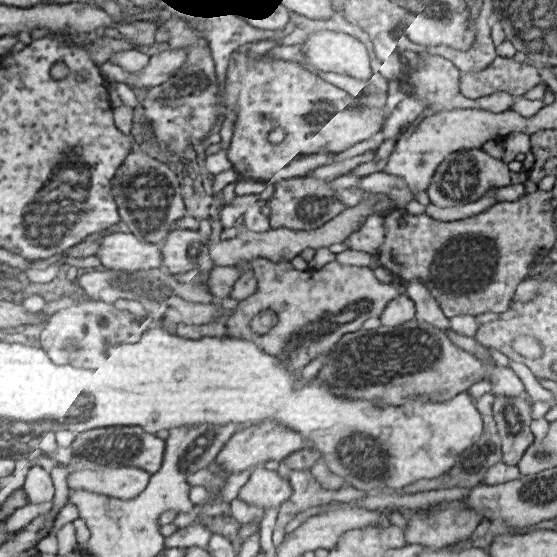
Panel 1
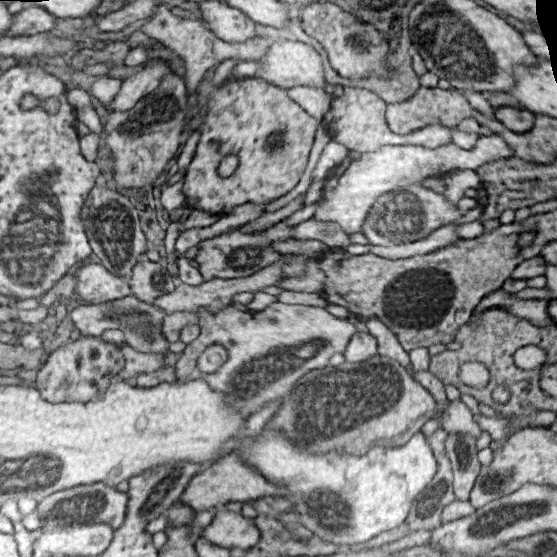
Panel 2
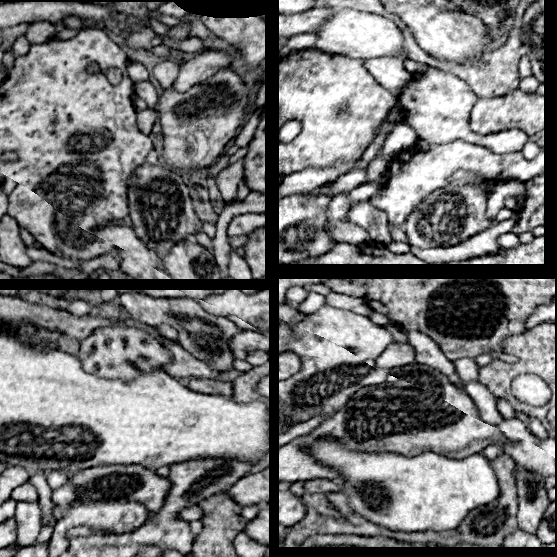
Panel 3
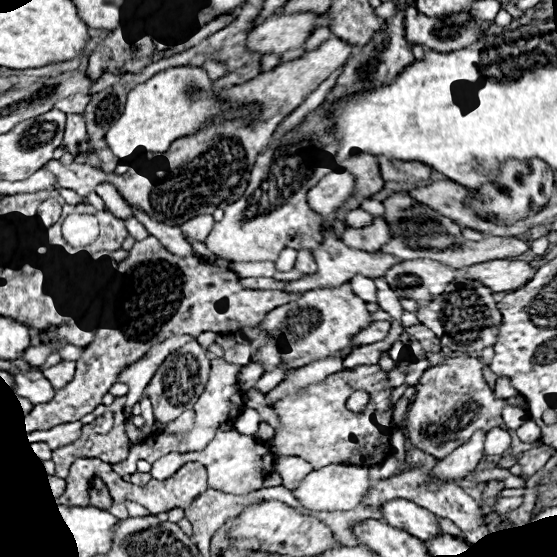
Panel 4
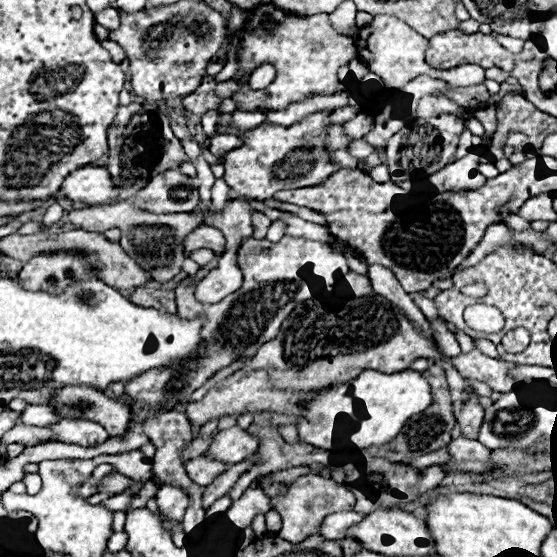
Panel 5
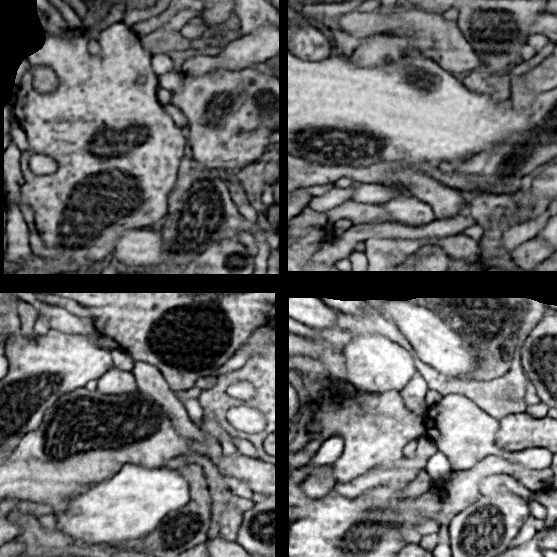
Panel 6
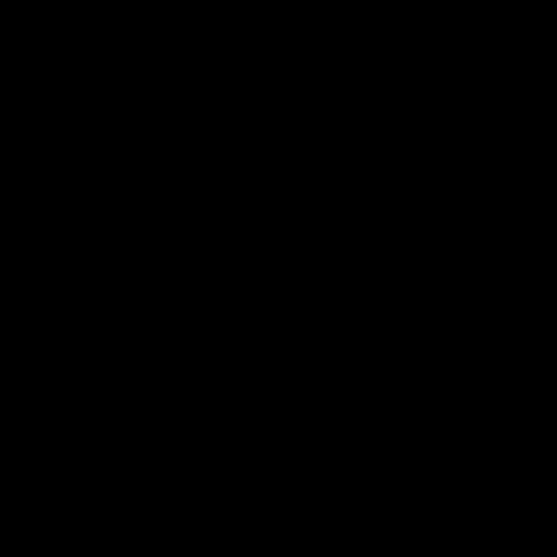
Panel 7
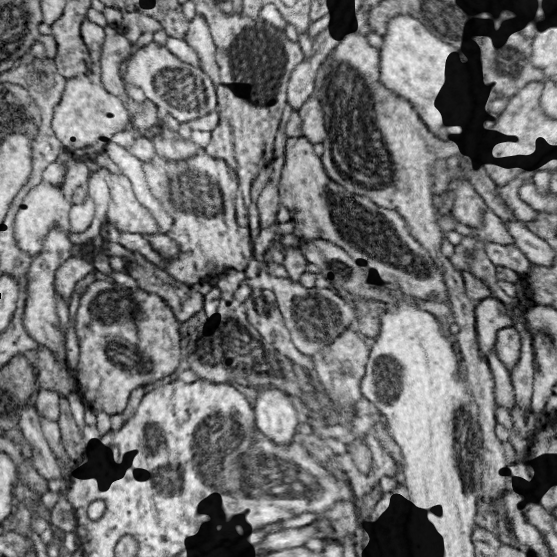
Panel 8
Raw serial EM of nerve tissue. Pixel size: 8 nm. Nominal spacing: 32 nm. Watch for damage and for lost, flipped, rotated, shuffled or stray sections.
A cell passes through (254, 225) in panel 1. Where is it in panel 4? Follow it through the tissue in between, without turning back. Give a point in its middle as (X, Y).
(363, 286)

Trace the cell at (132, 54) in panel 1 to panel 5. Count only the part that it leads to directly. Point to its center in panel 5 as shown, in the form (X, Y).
(131, 1)

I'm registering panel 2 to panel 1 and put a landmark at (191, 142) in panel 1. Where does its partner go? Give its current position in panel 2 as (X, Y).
(149, 173)

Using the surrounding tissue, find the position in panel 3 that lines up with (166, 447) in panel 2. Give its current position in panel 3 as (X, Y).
(215, 446)

